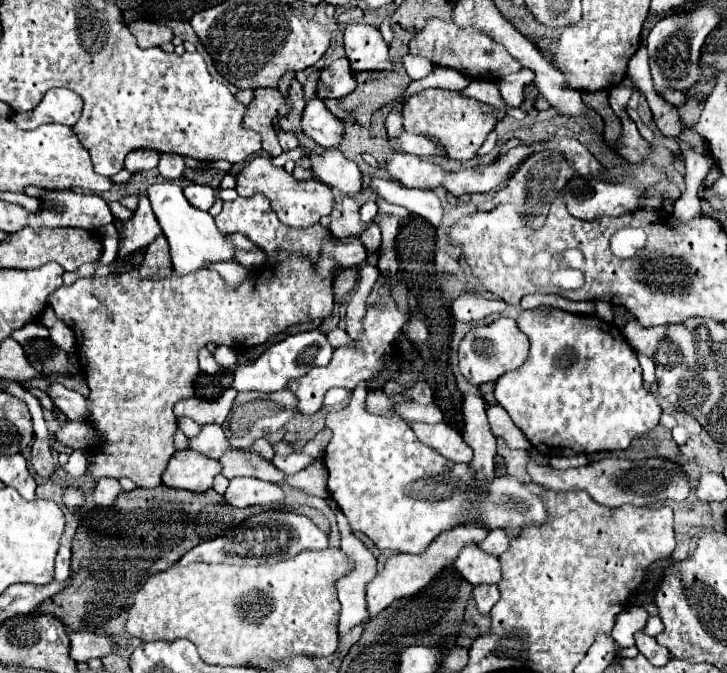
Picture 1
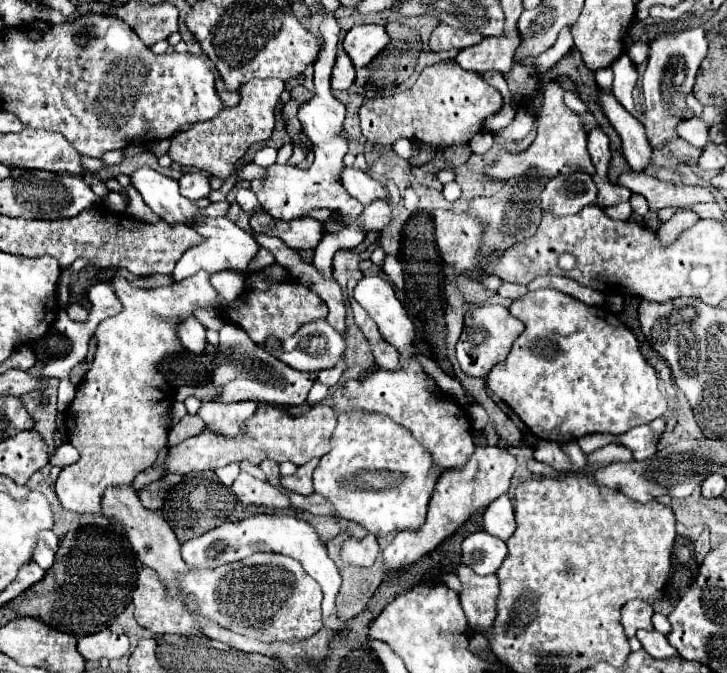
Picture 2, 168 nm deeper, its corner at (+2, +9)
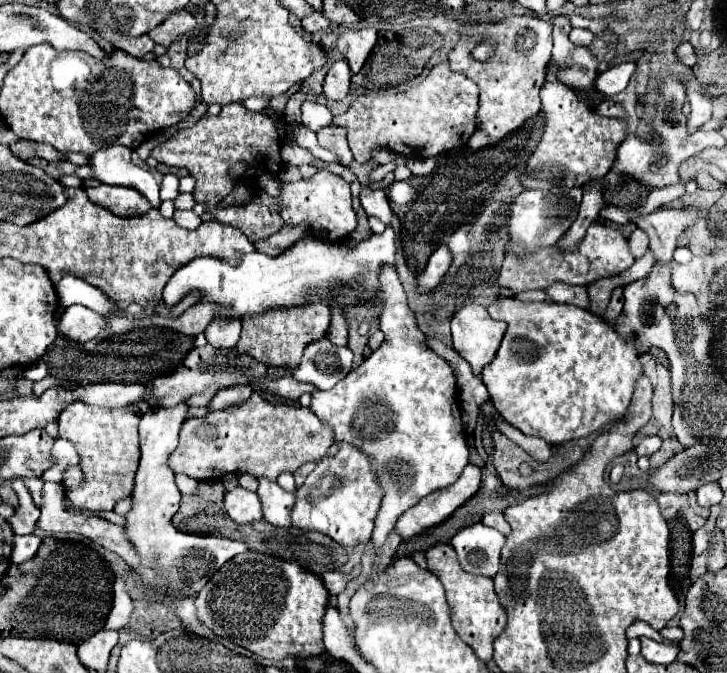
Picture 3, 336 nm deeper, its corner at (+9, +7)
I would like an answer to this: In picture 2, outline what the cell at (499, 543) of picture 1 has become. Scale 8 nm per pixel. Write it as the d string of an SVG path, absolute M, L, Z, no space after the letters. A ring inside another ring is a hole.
M501 496L495 500L483 514L483 530L507 542L515 532L515 516L509 496Z

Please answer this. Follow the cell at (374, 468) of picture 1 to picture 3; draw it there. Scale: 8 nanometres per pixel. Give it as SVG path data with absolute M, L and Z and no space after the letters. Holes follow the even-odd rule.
M340 442L338 446L338 454L334 458L322 458L316 470L304 480L304 486L296 490L292 524L300 530L322 532L342 546L366 544L372 538L382 490L376 482L370 458L346 442Z

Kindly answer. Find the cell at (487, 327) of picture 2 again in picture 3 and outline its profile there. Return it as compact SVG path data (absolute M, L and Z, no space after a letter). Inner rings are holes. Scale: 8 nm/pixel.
M468 304L454 314L450 326L454 350L472 366L472 372L478 376L482 368L496 356L506 332L506 322L492 320L486 308L480 304Z

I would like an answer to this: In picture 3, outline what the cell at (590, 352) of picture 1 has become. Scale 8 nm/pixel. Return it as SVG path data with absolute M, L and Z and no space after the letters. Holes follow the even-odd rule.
M516 298L494 300L488 306L488 314L494 320L504 320L508 330L496 358L482 370L482 382L488 388L494 408L522 434L544 438L550 446L558 446L590 436L600 426L620 420L626 414L636 378L642 374L642 364L638 354L600 316L572 304L520 302Z

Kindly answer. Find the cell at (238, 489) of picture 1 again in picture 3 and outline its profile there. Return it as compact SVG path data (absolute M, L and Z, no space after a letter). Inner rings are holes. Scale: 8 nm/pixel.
M240 486L226 492L224 508L226 508L228 516L238 524L248 524L248 522L254 522L254 520L262 518L260 498L254 492L248 492Z

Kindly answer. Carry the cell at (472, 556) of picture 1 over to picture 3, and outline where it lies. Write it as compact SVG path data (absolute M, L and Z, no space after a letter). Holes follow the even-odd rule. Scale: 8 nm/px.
M472 524L458 530L452 538L452 546L458 554L462 568L470 574L490 576L498 572L500 550L506 542L506 536L494 528Z

